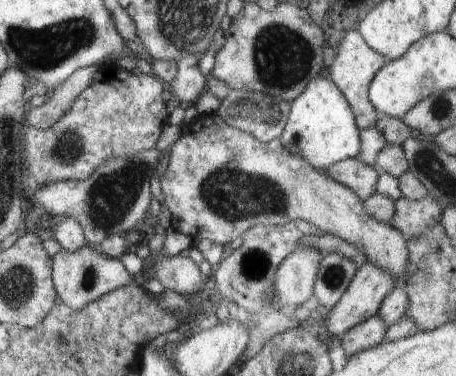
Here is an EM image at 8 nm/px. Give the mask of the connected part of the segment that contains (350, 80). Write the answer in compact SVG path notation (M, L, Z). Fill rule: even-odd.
M348 29L340 42L338 54L336 54L332 66L328 68L327 76L341 89L342 94L344 94L344 98L346 98L346 102L348 102L354 114L359 130L372 128L372 126L376 125L379 113L375 111L372 102L370 102L369 87L370 82L377 75L378 70L386 62L385 57L380 52L376 52L376 50L370 48L357 30Z

